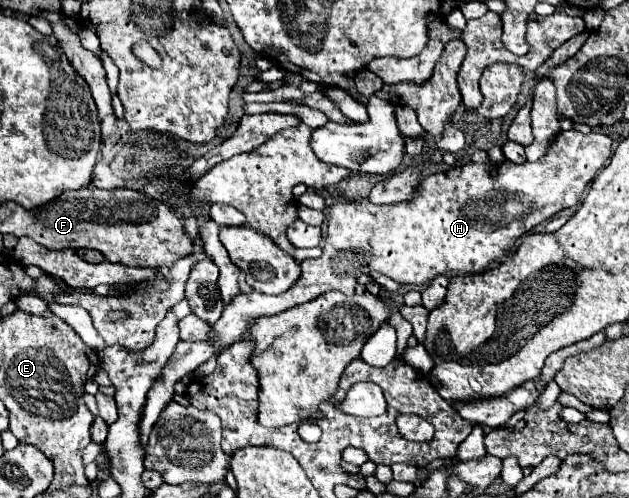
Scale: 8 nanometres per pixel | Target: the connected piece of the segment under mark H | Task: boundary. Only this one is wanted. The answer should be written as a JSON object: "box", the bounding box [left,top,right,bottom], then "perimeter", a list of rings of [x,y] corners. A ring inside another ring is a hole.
{"box":[140,129,612,445],"perimeter":[[[570,129],[562,131],[550,145],[548,155],[536,163],[514,165],[504,161],[498,167],[496,179],[488,175],[486,163],[466,163],[428,177],[424,181],[424,195],[414,199],[414,203],[374,205],[370,199],[334,203],[326,213],[328,231],[324,237],[322,255],[318,259],[300,261],[302,275],[298,283],[290,287],[290,291],[272,297],[258,291],[240,293],[214,323],[220,343],[214,343],[214,347],[198,341],[178,343],[174,359],[166,363],[158,383],[154,383],[150,389],[140,423],[142,445],[146,445],[146,437],[150,435],[150,427],[154,427],[158,413],[162,413],[162,407],[166,407],[166,403],[170,403],[174,397],[174,383],[208,361],[214,351],[224,351],[226,345],[242,341],[246,337],[246,327],[250,327],[254,319],[262,315],[276,315],[300,303],[308,303],[326,291],[352,295],[354,283],[362,273],[368,275],[376,271],[402,285],[424,285],[436,275],[448,271],[482,273],[490,263],[506,259],[516,247],[516,239],[520,239],[532,227],[570,207],[570,203],[576,203],[576,199],[580,203],[586,185],[592,179],[588,171],[600,169],[610,153],[612,139],[608,135],[582,135],[580,131]]]}

